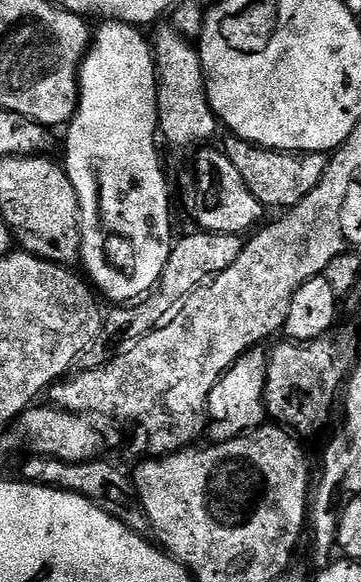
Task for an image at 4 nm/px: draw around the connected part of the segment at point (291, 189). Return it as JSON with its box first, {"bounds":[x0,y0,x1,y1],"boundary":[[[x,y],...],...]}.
{"bounds":[225,134,323,208],"boundary":[[[234,134],[226,137],[225,155],[231,159],[233,166],[241,170],[241,178],[253,190],[254,194],[268,208],[295,208],[303,204],[319,188],[323,180],[323,160],[319,154],[290,154],[277,152],[271,148],[261,148],[250,144]]]}

